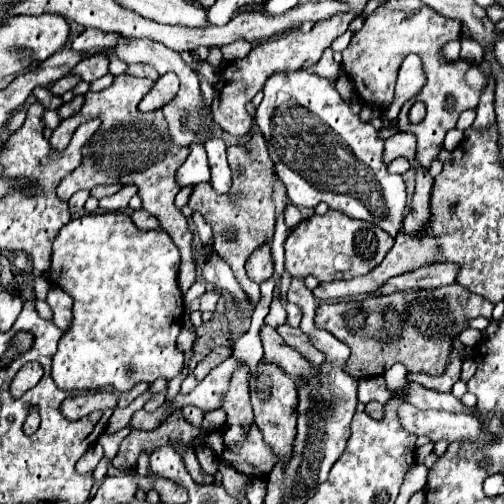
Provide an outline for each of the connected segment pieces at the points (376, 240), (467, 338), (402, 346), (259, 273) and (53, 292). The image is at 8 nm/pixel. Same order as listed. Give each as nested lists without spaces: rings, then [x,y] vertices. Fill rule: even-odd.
[[[328,210],[324,216],[314,214],[308,220],[302,220],[296,228],[290,230],[284,250],[286,250],[286,270],[292,278],[314,276],[320,282],[332,280],[350,280],[372,272],[384,256],[394,246],[394,240],[374,224],[348,218],[344,212]]]
[[[468,327],[459,335],[460,341],[468,347],[475,347],[482,339],[482,332],[473,328]]]
[[[450,284],[428,292],[392,292],[386,296],[322,304],[316,310],[316,326],[332,332],[352,350],[346,370],[358,380],[380,376],[396,362],[402,362],[408,372],[440,374],[444,372],[450,352],[448,340],[464,330],[466,316],[492,320],[492,310],[492,302],[466,294],[458,284]]]
[[[268,244],[264,248],[258,248],[256,252],[252,252],[252,256],[248,258],[248,264],[246,264],[246,272],[254,282],[264,282],[266,278],[274,276],[272,256],[270,256]]]
[[[50,288],[46,300],[54,314],[54,324],[64,330],[72,322],[72,298],[66,292],[60,292],[58,288]]]

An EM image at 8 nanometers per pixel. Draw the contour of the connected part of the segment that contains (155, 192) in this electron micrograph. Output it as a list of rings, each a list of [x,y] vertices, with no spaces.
[[[120,74],[114,78],[112,86],[108,86],[100,92],[84,94],[82,110],[78,114],[62,120],[60,126],[52,132],[52,138],[50,138],[52,148],[64,150],[68,146],[74,130],[80,124],[88,122],[90,118],[100,118],[102,124],[100,124],[98,132],[94,134],[94,138],[84,146],[82,166],[78,168],[78,172],[70,174],[68,178],[64,178],[58,184],[56,194],[60,200],[70,200],[70,196],[78,190],[92,190],[98,184],[122,182],[126,178],[126,174],[130,174],[130,184],[138,186],[138,196],[142,198],[142,208],[160,220],[162,228],[172,236],[174,244],[178,246],[178,250],[182,254],[178,284],[180,284],[182,294],[186,294],[186,290],[192,286],[192,282],[196,278],[196,272],[194,272],[194,258],[192,258],[192,250],[190,250],[192,232],[190,232],[182,212],[174,206],[174,196],[180,190],[174,174],[180,168],[180,164],[184,162],[184,158],[188,156],[188,146],[178,148],[170,142],[162,110],[156,110],[150,114],[144,114],[138,110],[140,100],[146,96],[146,92],[152,88],[152,84],[154,82],[150,78],[134,78],[128,74]]]

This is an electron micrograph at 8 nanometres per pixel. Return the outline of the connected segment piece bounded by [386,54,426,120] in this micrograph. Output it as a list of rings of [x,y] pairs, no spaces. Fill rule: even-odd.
[[[409,54],[402,62],[398,72],[398,84],[396,84],[396,100],[394,104],[388,108],[386,118],[394,120],[400,112],[400,106],[414,96],[416,92],[420,92],[422,86],[426,82],[424,76],[422,61],[415,54]]]

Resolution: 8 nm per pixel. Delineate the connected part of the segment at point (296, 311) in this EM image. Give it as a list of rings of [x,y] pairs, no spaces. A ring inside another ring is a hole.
[[[289,302],[285,304],[285,309],[287,311],[287,324],[294,328],[299,327],[302,319],[301,309]]]

